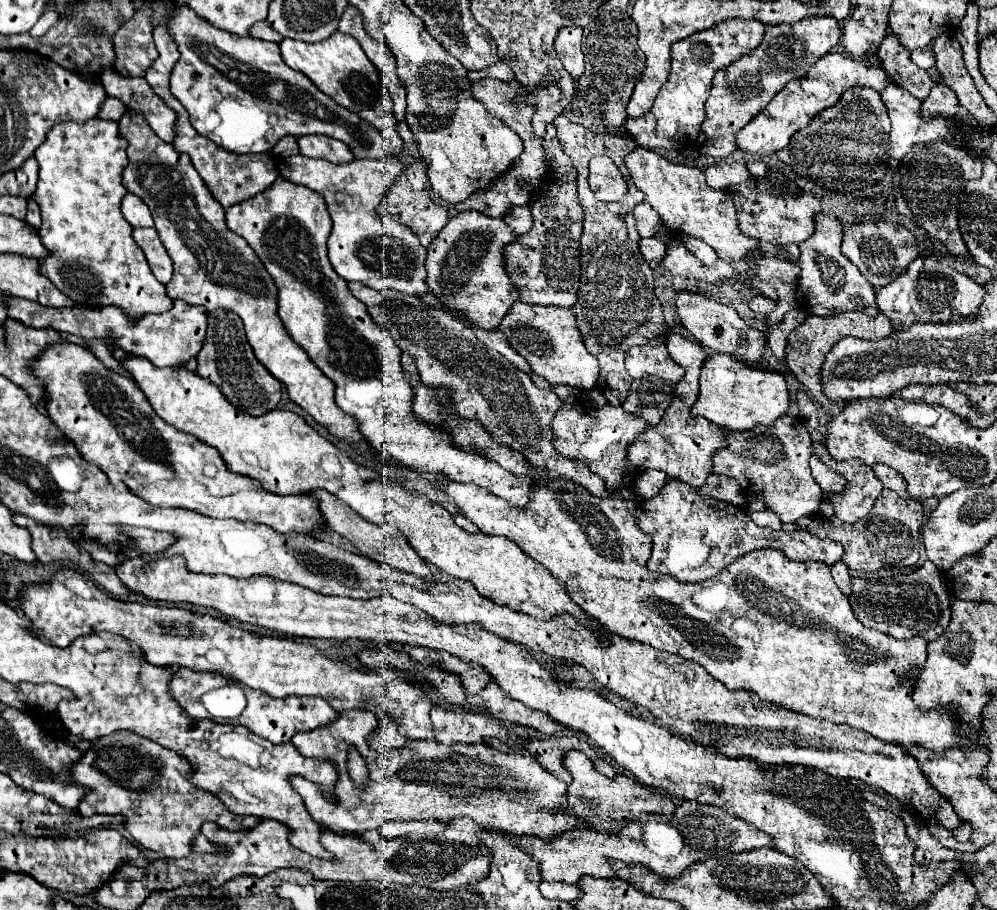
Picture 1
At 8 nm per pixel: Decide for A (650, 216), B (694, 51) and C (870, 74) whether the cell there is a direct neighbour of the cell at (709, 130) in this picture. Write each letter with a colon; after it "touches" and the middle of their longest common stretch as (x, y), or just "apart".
A: apart
B: touches (714, 76)
C: touches (775, 95)

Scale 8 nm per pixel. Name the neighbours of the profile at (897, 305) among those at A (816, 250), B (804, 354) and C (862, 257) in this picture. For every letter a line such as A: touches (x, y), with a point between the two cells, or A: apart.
A: touches (875, 301)
B: touches (888, 319)
C: touches (898, 276)

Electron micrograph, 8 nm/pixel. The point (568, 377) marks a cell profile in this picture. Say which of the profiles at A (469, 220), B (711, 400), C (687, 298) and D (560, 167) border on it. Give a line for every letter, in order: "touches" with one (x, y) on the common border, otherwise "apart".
A: touches (506, 312)
B: apart
C: apart
D: touches (546, 305)

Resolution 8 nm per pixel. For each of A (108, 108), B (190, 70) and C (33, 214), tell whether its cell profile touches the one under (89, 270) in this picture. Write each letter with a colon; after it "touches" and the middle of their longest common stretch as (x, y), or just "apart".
A: touches (106, 120)
B: apart
C: touches (39, 212)

